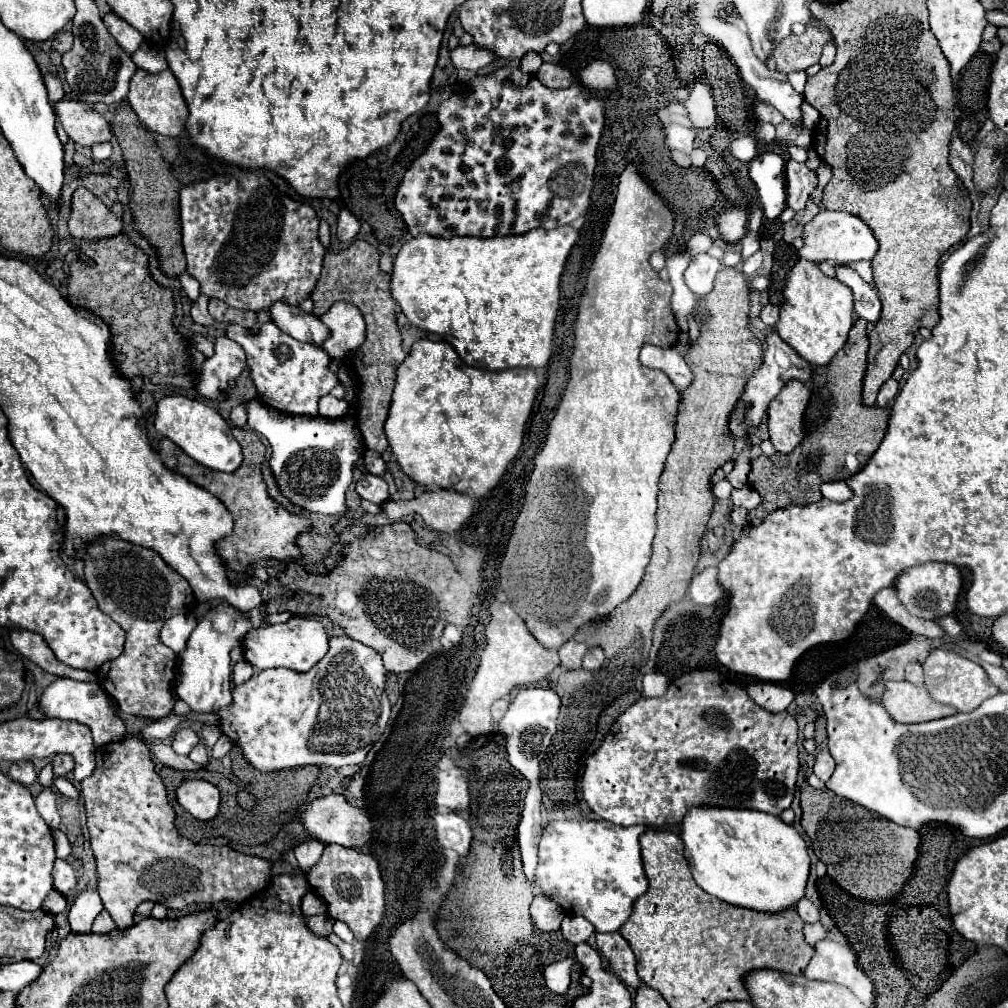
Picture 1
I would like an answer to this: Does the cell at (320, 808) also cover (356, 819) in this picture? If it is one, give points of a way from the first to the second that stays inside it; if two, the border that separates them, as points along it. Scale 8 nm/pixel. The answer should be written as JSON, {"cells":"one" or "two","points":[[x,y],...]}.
{"cells":"one","points":[[338,808]]}

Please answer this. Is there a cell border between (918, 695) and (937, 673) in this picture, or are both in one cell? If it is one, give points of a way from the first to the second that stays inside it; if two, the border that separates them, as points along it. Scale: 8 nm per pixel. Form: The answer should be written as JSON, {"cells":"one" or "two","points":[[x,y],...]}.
{"cells":"two","points":[[925,685],[925,687],[929,690],[929,693]]}

